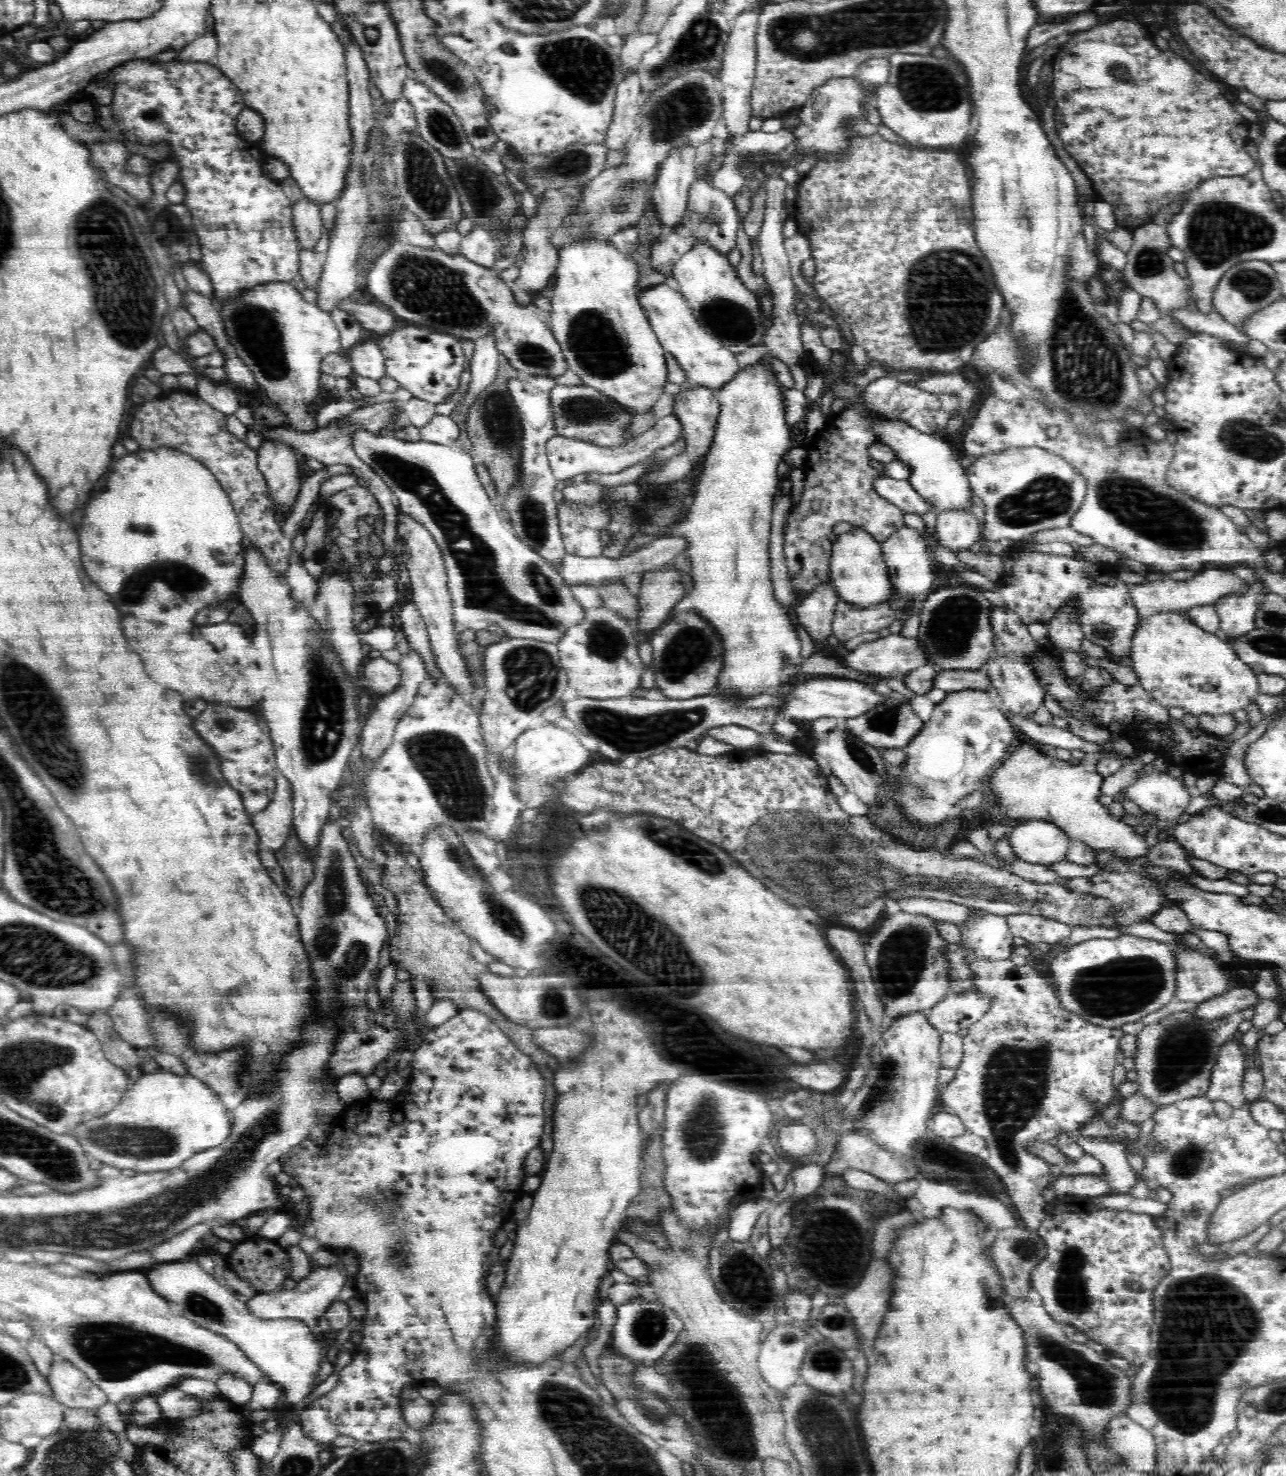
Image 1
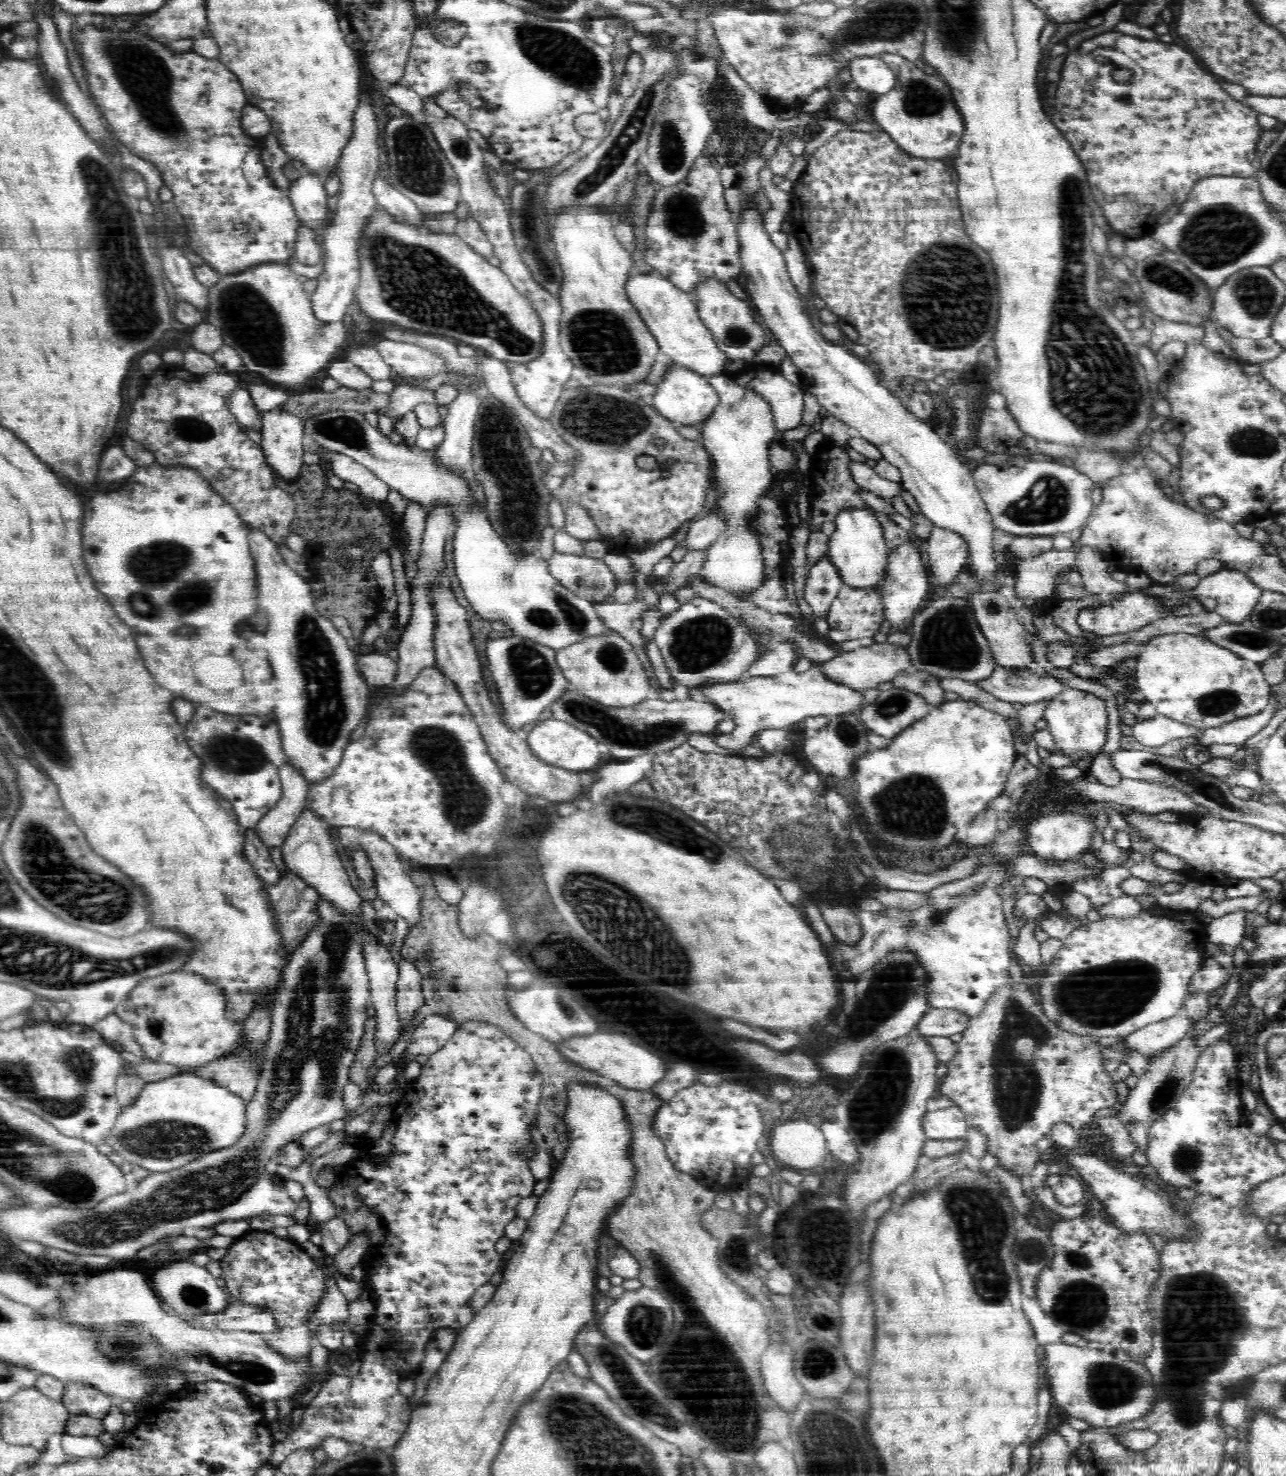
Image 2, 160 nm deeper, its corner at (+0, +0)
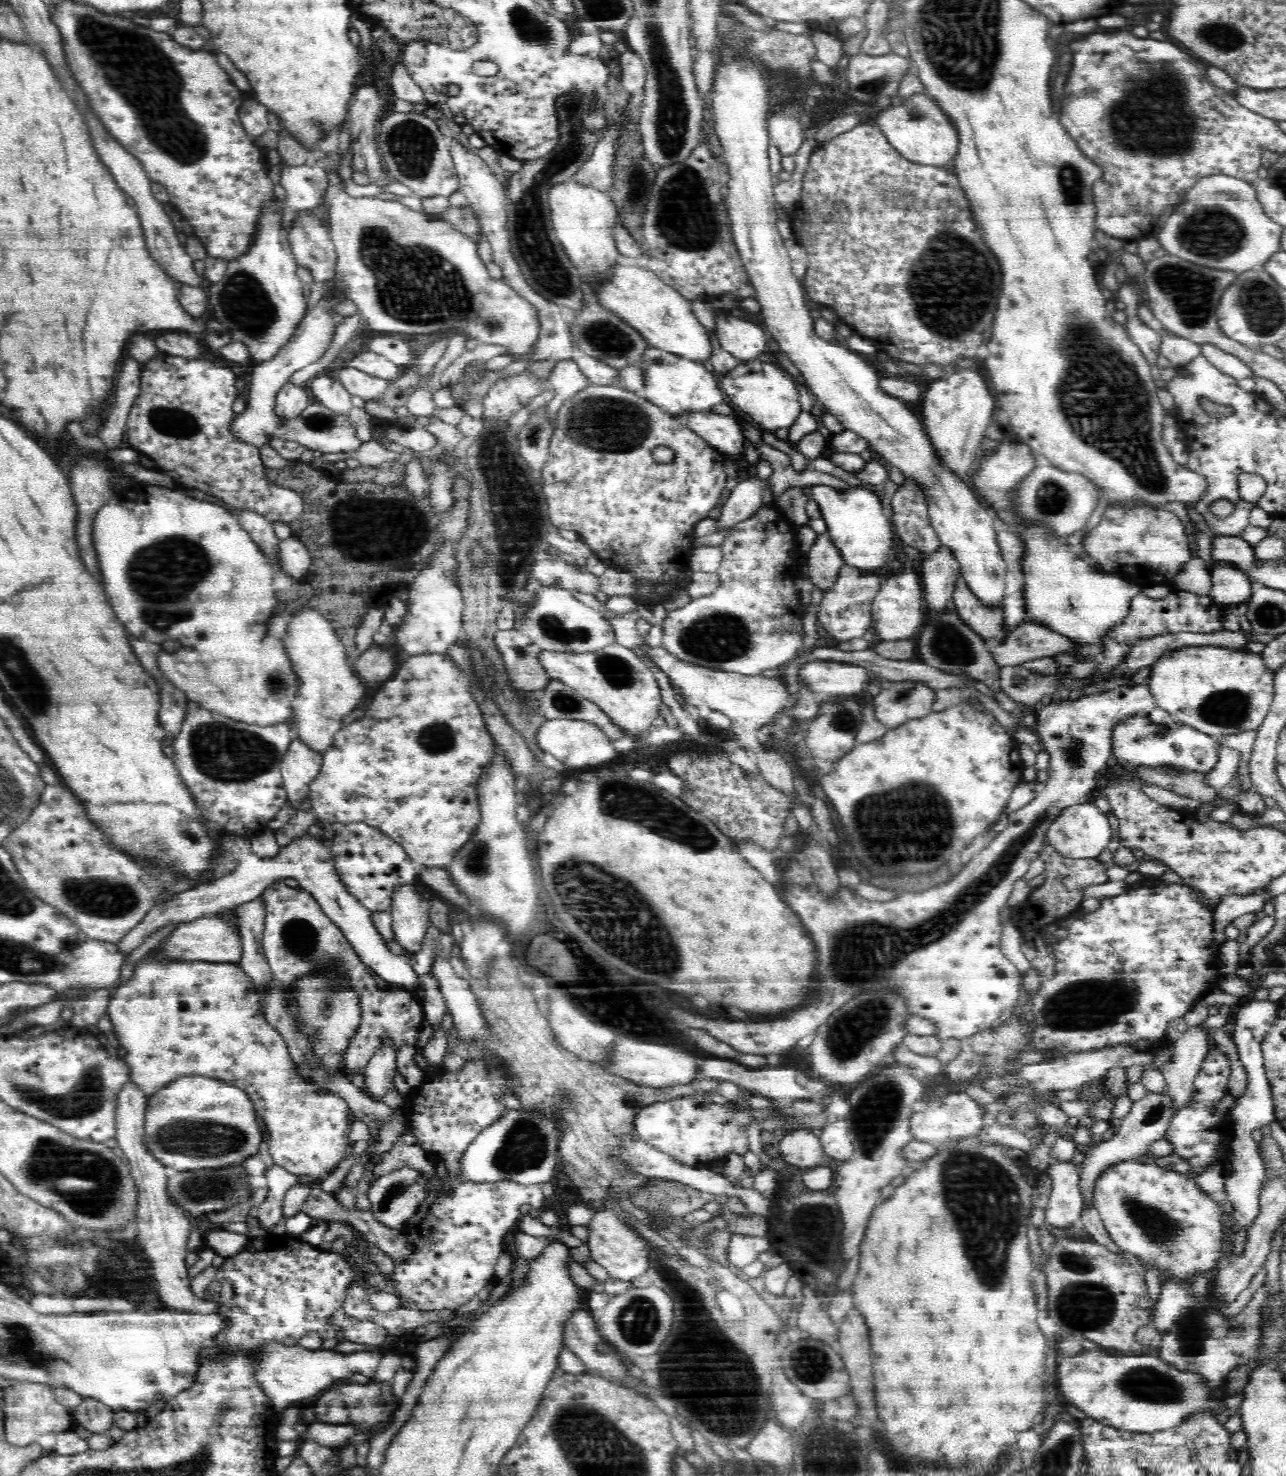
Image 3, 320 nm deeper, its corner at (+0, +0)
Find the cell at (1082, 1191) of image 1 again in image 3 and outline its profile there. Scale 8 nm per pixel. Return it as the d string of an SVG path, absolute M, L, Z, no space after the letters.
M1059 1162L1048 1166L1046 1172L1052 1179L1052 1193L1045 1210L1045 1222L1054 1228L1070 1228L1080 1222L1084 1199L1079 1187L1079 1163Z

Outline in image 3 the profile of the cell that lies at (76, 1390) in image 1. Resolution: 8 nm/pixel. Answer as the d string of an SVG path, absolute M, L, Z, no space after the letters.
M85 1397L80 1406L70 1411L73 1424L91 1435L104 1434L112 1428L114 1410L98 1399Z

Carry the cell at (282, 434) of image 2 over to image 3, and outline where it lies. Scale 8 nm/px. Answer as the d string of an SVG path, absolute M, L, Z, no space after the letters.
M286 381L276 396L273 414L281 422L296 420L308 406L310 406L310 396L304 386L297 386L291 381Z

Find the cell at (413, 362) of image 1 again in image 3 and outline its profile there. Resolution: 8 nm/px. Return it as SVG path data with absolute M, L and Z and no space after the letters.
M398 334L376 336L368 342L368 348L403 369L412 366L417 356L404 340L400 340Z

